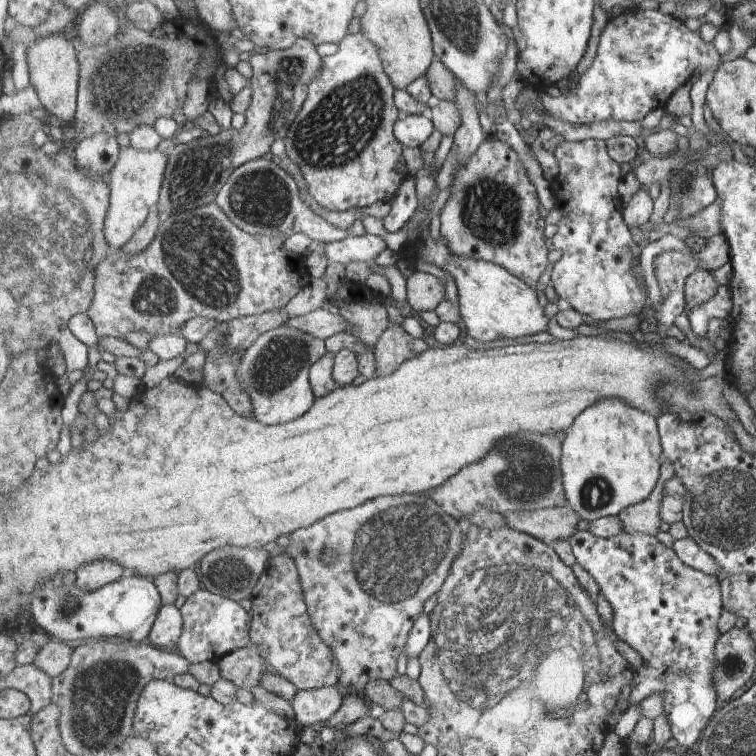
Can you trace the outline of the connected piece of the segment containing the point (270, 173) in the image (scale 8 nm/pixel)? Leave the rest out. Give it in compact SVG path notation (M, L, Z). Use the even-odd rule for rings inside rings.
M258 158L240 166L229 182L219 192L216 203L232 218L232 221L245 232L258 235L274 235L279 232L291 236L295 232L303 232L315 241L325 244L342 241L345 237L365 234L365 226L355 218L348 230L340 230L327 223L315 214L299 199L299 188L283 168L273 160Z

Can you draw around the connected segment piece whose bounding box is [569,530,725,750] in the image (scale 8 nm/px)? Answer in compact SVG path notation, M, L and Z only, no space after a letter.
M588 530L575 533L569 541L577 563L596 578L601 594L612 606L614 632L642 657L643 666L635 670L626 708L631 708L634 703L641 704L650 689L664 689L668 693L665 696L665 713L672 736L679 750L691 748L699 742L712 716L721 706L714 683L714 668L716 644L723 636L720 631L720 618L725 609L720 585L722 578L689 566L674 547L667 548L653 535L623 532L606 539Z

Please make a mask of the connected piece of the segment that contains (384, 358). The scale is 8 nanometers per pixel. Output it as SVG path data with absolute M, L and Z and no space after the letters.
M392 323L381 342L376 346L377 377L393 374L405 361L415 358L429 349L424 339L418 341L403 329L401 324Z

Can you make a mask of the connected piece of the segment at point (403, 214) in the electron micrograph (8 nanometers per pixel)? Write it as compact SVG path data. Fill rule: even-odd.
M405 173L404 181L391 201L391 210L383 218L387 232L399 232L417 211L416 175Z

